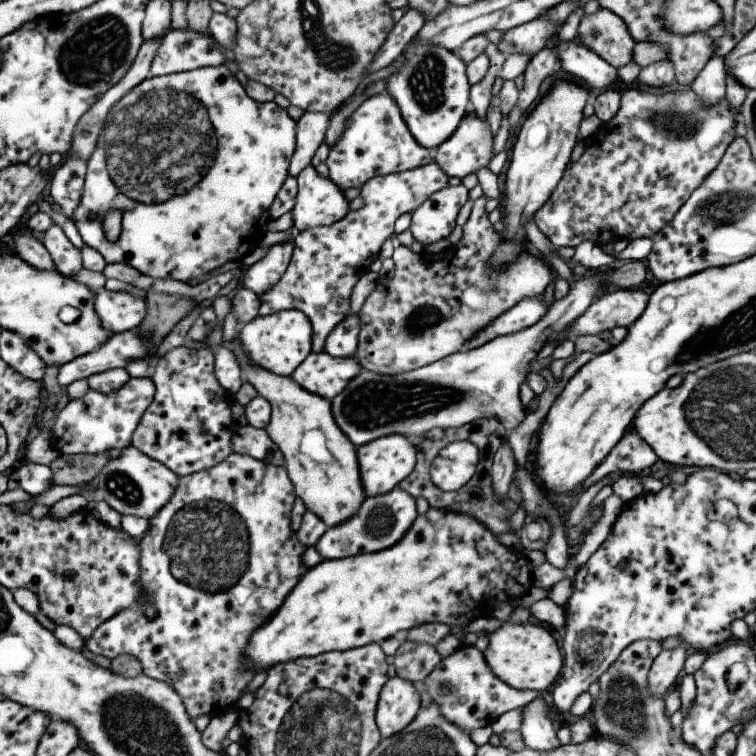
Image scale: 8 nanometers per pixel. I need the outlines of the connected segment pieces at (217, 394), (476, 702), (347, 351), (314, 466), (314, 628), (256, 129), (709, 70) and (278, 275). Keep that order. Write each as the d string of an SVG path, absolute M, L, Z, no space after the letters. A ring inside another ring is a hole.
M186 345L164 354L156 372L150 379L155 385L155 398L142 416L131 446L146 454L150 459L160 462L180 477L198 473L203 469L217 466L233 452L231 441L242 425L238 425L231 416L229 393L218 383L214 373L214 358L210 349L203 345Z
M462 645L457 652L444 658L423 681L440 713L466 733L493 726L506 712L522 709L537 697L546 696L532 690L517 690L505 684L486 663L483 652L474 645Z
M346 316L345 320L338 324L330 332L325 343L325 352L332 357L351 358L357 352L359 336L359 317Z
M239 330L231 344L244 381L252 384L258 395L270 404L271 422L264 430L284 456L284 468L294 486L296 498L300 498L307 511L320 518L327 529L351 520L367 497L357 449L336 425L330 401L304 391L291 376L274 375L250 363L241 350Z
M430 507L390 550L320 562L300 578L273 617L254 630L245 649L245 660L250 661L247 666L261 672L300 658L382 644L386 639L402 636L396 632L420 624L443 623L450 628L465 628L479 617L490 616L500 602L520 601L533 587L532 564L524 552L504 547L495 535L469 515Z
M224 65L150 77L130 90L114 106L112 113L106 118L96 149L87 161L87 174L85 175L81 202L71 220L76 225L85 246L98 251L107 264L128 264L142 275L150 276L153 279L165 278L184 283L188 283L188 280L198 280L198 278L206 276L227 262L240 262L243 257L262 244L262 238L266 236L268 224L272 220L270 207L289 176L290 162L295 152L296 128L297 122L290 118L286 109L280 108L274 101L268 103L255 102ZM111 209L120 210L123 214L121 234L118 241L114 243L106 239L101 224L101 216ZM90 213L93 213L96 218L90 218Z
M714 55L691 85L691 90L704 107L714 107L725 100L726 76L725 61L722 57Z
M293 242L271 246L268 253L256 264L247 268L241 286L252 290L259 298L276 286L286 273L293 252Z

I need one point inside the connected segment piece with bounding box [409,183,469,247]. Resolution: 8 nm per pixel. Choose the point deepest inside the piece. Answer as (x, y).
(435, 219)

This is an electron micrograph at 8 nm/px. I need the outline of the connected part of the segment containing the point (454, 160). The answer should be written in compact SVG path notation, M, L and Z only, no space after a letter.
M469 107L457 130L436 148L434 161L448 177L462 180L467 174L489 165L494 156L493 143L487 120L481 120Z

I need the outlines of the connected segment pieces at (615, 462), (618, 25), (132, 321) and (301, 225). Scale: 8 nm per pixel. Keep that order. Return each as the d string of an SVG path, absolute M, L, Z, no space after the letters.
M626 432L624 438L614 446L608 458L594 470L593 474L583 483L581 491L598 483L606 474L614 472L627 472L639 475L646 468L652 468L658 462L654 450L636 432Z
M602 7L594 15L582 15L577 34L588 49L614 68L620 69L633 62L637 43L622 18L614 12Z
M102 289L93 306L102 329L112 335L136 330L147 314L145 299L128 292Z
M314 167L304 168L297 177L298 195L296 196L296 205L291 210L293 217L293 229L295 232L311 230L321 225L331 226L339 222L350 211L348 200L344 192L329 180L328 177L322 177L317 174Z

